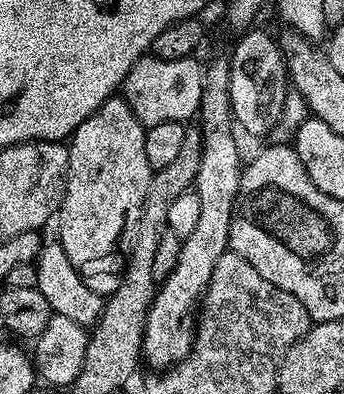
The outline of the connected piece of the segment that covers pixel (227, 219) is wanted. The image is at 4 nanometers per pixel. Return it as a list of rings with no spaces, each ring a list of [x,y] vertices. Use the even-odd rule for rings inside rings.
[[[217,59],[213,64],[205,67],[205,84],[203,85],[203,97],[201,98],[201,110],[199,120],[199,134],[201,137],[201,161],[197,170],[195,190],[199,197],[199,222],[195,225],[194,232],[184,236],[179,262],[171,271],[171,277],[167,277],[164,283],[160,284],[157,296],[153,299],[151,309],[147,313],[145,322],[145,335],[141,338],[141,350],[144,362],[150,363],[153,369],[168,369],[176,366],[189,355],[193,348],[195,338],[195,314],[198,312],[199,304],[209,282],[211,273],[223,257],[223,253],[229,250],[229,230],[233,220],[233,208],[237,206],[237,194],[241,184],[241,172],[243,170],[243,158],[241,151],[237,148],[237,139],[233,136],[235,132],[235,120],[233,117],[233,96],[235,94],[235,71],[230,60]]]

